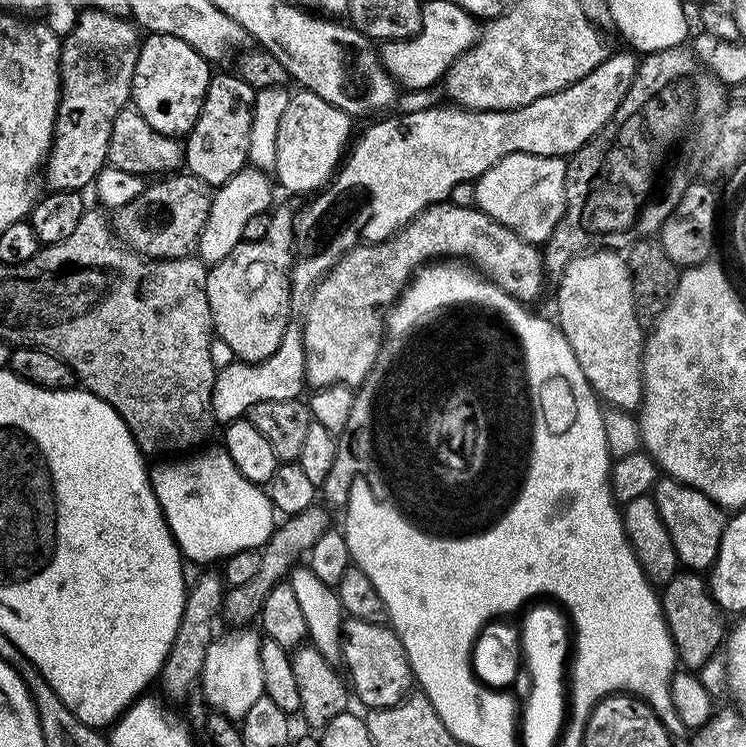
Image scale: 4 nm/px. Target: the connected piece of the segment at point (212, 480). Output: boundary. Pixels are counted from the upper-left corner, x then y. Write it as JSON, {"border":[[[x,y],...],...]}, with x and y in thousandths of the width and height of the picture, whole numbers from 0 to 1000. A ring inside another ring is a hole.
{"border":[[[290,597],[280,605],[273,604],[259,604],[237,614],[241,616],[237,621],[231,617],[235,614],[225,613],[218,618],[205,620],[201,627],[204,655],[212,667],[212,677],[223,693],[231,719],[241,732],[241,743],[248,751],[257,754],[259,750],[263,755],[273,755],[268,758],[283,756],[279,755],[283,750],[299,751],[331,734],[353,734],[373,700],[371,687],[365,679],[358,657],[350,649],[334,645],[319,629],[319,624],[314,624],[308,608],[302,605],[299,598]]]}

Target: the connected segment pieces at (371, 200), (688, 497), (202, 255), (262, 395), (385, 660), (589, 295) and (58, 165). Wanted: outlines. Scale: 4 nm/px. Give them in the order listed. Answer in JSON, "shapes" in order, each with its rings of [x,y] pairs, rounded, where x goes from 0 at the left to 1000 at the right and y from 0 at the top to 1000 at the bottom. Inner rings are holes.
{"shapes":[[[[847,67],[835,68],[822,68],[802,90],[791,94],[786,104],[759,115],[751,123],[732,126],[698,145],[650,150],[615,142],[563,145],[559,150],[525,155],[521,161],[509,161],[505,166],[496,167],[483,183],[476,183],[444,245],[424,257],[408,280],[397,284],[397,331],[390,367],[393,392],[398,398],[412,398],[424,379],[456,349],[456,344],[466,333],[484,324],[505,327],[523,319],[578,273],[599,269],[614,245],[637,244],[642,236],[651,233],[651,228],[657,228],[657,222],[684,206],[693,203],[765,210],[780,194],[791,190],[791,185],[796,185],[796,179],[802,179],[802,174],[807,174],[807,169],[812,169],[818,158],[823,158],[823,147],[834,142],[834,131],[839,131],[839,120],[845,120],[850,110],[855,87],[854,71]]],[[[899,640],[881,641],[877,668],[882,677],[882,688],[887,688],[887,699],[893,699],[898,726],[903,726],[903,736],[913,756],[936,767],[953,762],[954,754],[962,747],[962,731],[968,726],[973,700],[972,681],[946,667],[941,656],[930,656]]],[[[334,222],[319,228],[319,233],[308,238],[308,244],[288,253],[276,303],[271,303],[268,321],[263,325],[261,341],[279,356],[298,351],[298,345],[303,345],[308,335],[324,325],[324,307],[332,293],[340,292],[340,286],[359,284],[366,277],[365,252],[367,253],[367,246],[358,229]]],[[[389,436],[378,452],[378,463],[345,487],[312,485],[294,494],[284,529],[284,556],[296,569],[304,570],[310,562],[331,558],[334,549],[346,538],[363,535],[395,535],[410,519],[408,506],[408,452],[403,440]]],[[[471,827],[462,829],[456,853],[456,877],[460,893],[466,893],[464,905],[469,912],[471,925],[475,928],[476,936],[479,932],[489,942],[489,949],[527,948],[528,944],[535,942],[538,937],[548,930],[550,922],[547,920],[554,920],[555,916],[552,893],[544,881],[544,870],[539,865],[536,851],[524,838],[497,835],[496,833],[485,833]]],[[[826,335],[780,337],[759,355],[756,368],[749,371],[747,380],[751,382],[745,386],[744,427],[751,443],[764,458],[764,469],[769,469],[769,479],[775,479],[775,490],[780,490],[780,501],[786,501],[800,531],[826,549],[857,548],[858,535],[863,531],[866,444],[865,440],[858,440],[861,428],[853,422],[840,347]]],[[[118,8],[109,15],[99,40],[84,48],[80,56],[80,141],[75,149],[75,167],[70,181],[70,199],[59,216],[56,241],[70,254],[113,254],[127,242],[129,234],[145,220],[147,174],[153,174],[153,158],[169,143],[177,131],[180,88],[185,83],[189,44],[176,25],[154,23],[138,12]]]]}

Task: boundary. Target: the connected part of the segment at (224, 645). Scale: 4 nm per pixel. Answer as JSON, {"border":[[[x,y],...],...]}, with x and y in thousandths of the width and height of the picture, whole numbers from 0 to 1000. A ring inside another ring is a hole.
{"border":[[[316,838],[286,855],[276,870],[276,886],[268,898],[268,916],[280,949],[296,953],[312,967],[326,965],[327,957],[354,932],[351,918],[350,847],[338,838]]]}

